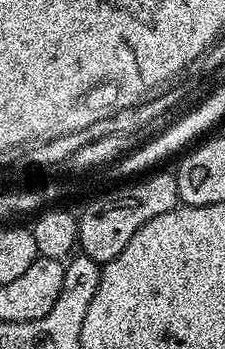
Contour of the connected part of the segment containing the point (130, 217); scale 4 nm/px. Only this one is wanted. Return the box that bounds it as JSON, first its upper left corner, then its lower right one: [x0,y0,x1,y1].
[78,171,179,266]

